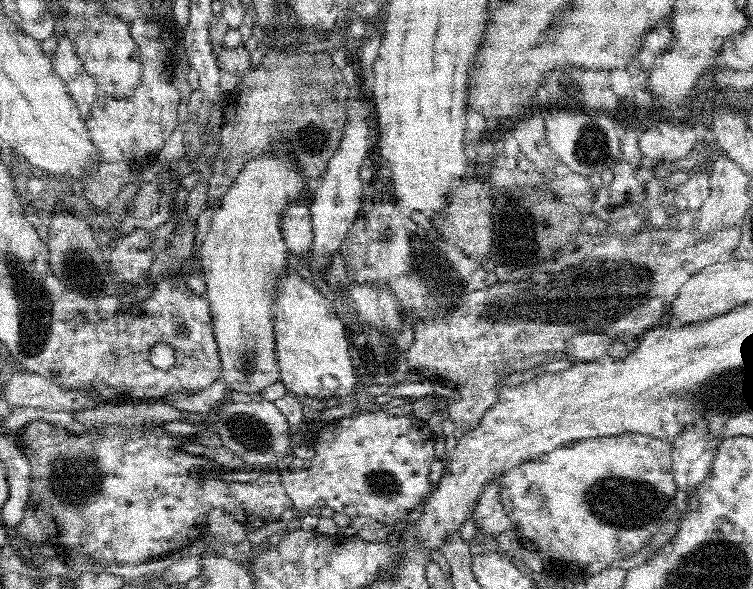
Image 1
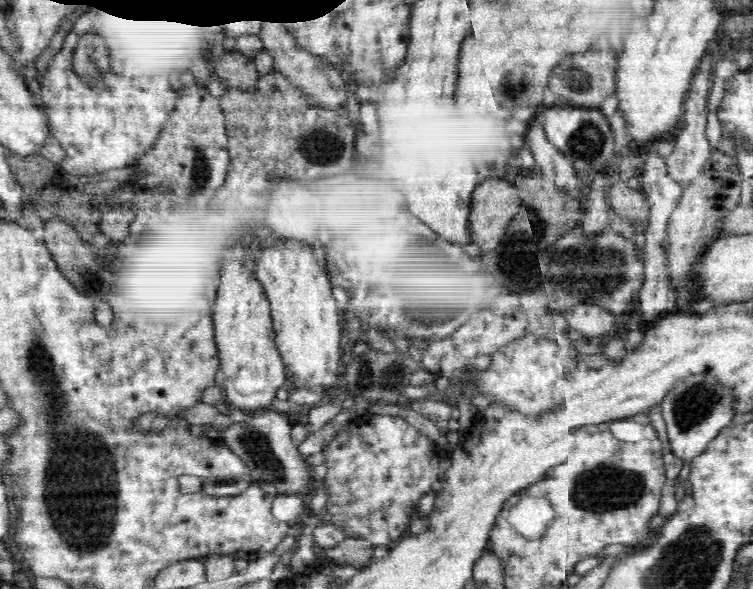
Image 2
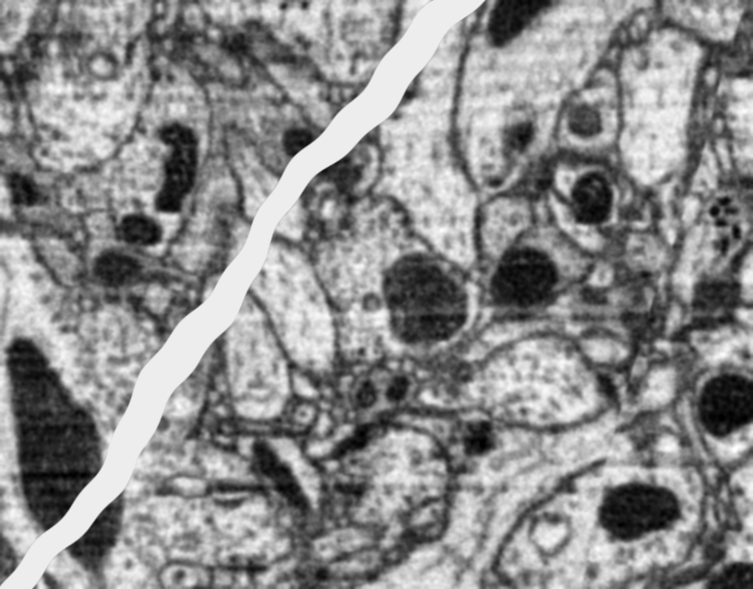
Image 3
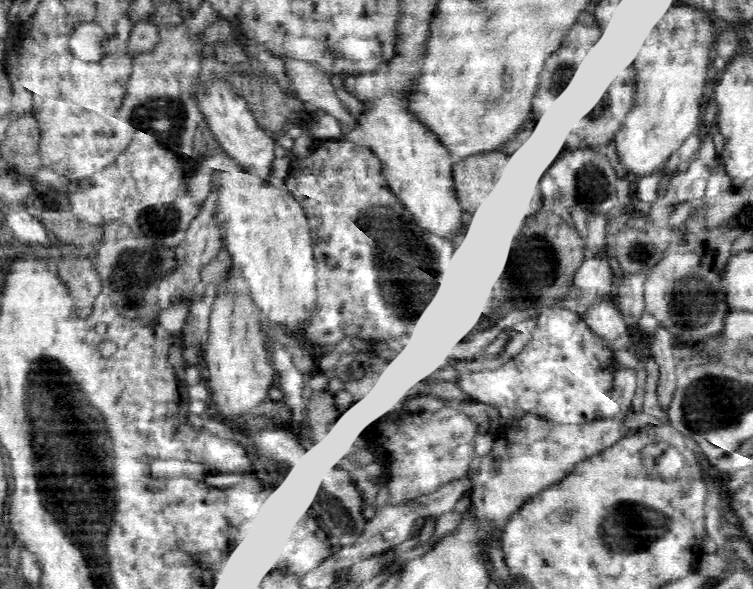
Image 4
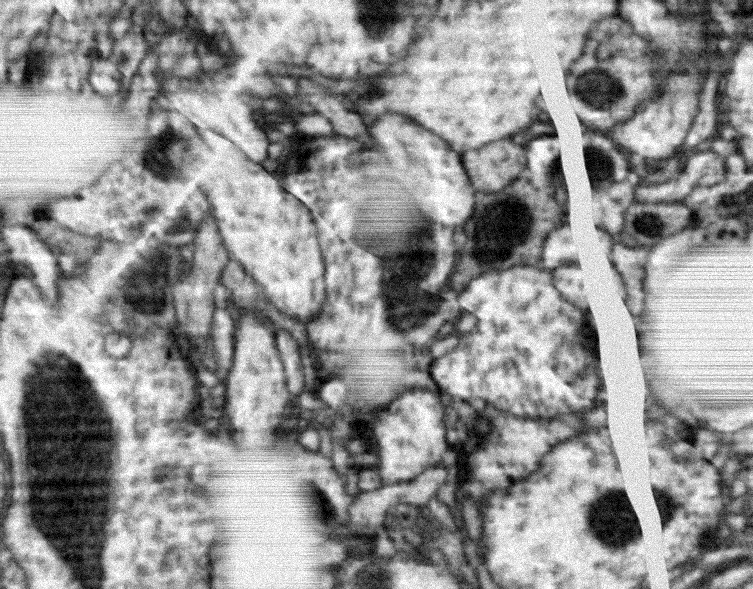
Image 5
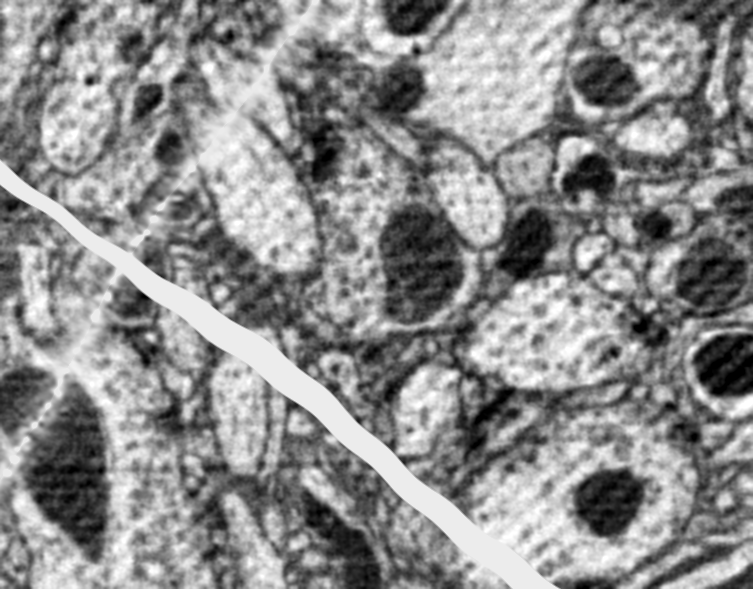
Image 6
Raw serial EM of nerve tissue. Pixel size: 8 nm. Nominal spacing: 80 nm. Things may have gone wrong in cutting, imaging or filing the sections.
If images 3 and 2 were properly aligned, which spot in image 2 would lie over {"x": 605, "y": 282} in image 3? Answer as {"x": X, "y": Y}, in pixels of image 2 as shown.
{"x": 595, "y": 238}

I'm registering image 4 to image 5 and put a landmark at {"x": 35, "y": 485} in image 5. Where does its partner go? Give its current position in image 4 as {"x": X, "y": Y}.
{"x": 41, "y": 474}

